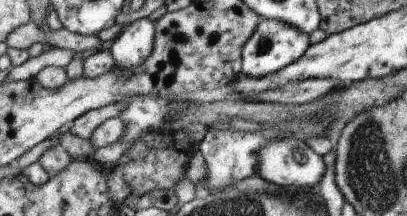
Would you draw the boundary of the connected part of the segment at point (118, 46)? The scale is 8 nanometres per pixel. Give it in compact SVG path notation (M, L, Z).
M147 17L122 25L109 50L113 57L113 69L141 67L151 52L153 33L153 23Z

